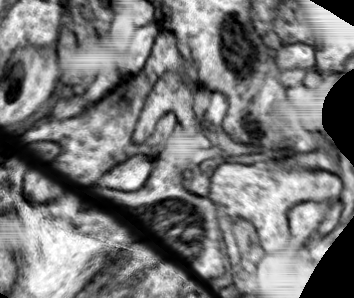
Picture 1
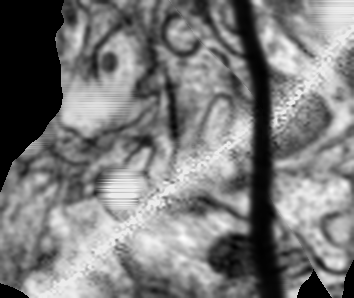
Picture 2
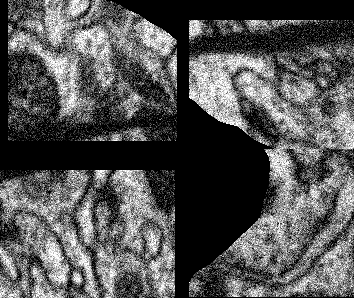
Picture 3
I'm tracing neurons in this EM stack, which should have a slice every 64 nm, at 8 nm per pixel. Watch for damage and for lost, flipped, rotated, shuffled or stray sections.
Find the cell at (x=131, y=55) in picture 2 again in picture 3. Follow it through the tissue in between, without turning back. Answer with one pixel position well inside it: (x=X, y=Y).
(x=296, y=89)

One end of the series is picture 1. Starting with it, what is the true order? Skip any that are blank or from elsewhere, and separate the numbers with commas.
1, 2, 3

